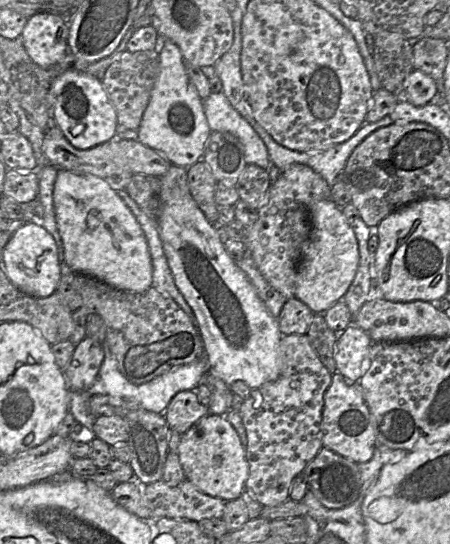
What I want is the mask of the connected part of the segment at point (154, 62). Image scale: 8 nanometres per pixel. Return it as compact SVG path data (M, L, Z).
M158 49L139 52L129 52L126 50L106 70L101 82L115 109L119 125L129 130L138 129L159 74L159 62Z

